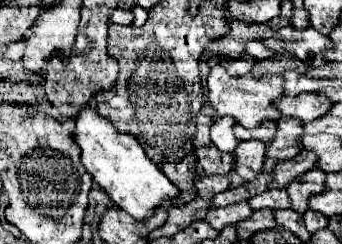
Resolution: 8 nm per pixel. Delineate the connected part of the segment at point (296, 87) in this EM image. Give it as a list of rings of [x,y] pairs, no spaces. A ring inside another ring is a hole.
[[[288,71],[286,73],[286,93],[288,95],[300,95],[300,93],[306,93],[306,91],[322,91],[326,87],[324,81],[316,81],[316,79],[300,79],[304,75],[296,73],[296,71]],[[292,79],[298,79],[298,81],[292,81]]]

